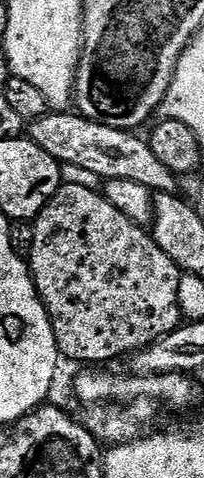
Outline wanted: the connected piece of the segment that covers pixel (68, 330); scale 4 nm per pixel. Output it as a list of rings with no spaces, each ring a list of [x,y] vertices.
[[[67,181],[58,189],[56,196],[52,196],[52,200],[48,200],[48,204],[38,213],[37,218],[33,219],[33,223],[36,240],[32,240],[32,252],[28,259],[30,275],[34,277],[38,298],[44,304],[50,317],[52,332],[56,336],[58,353],[63,359],[71,358],[74,362],[90,362],[86,364],[106,364],[102,362],[110,362],[113,358],[120,357],[121,354],[129,356],[136,350],[143,350],[145,346],[150,346],[156,340],[168,336],[173,330],[183,325],[184,319],[178,299],[182,271],[179,270],[176,263],[168,260],[166,253],[160,252],[160,248],[154,243],[151,231],[137,226],[132,220],[128,220],[128,216],[124,216],[124,212],[120,212],[120,208],[116,208],[108,201],[105,193],[98,191],[97,194],[90,186],[81,186],[78,182]]]

